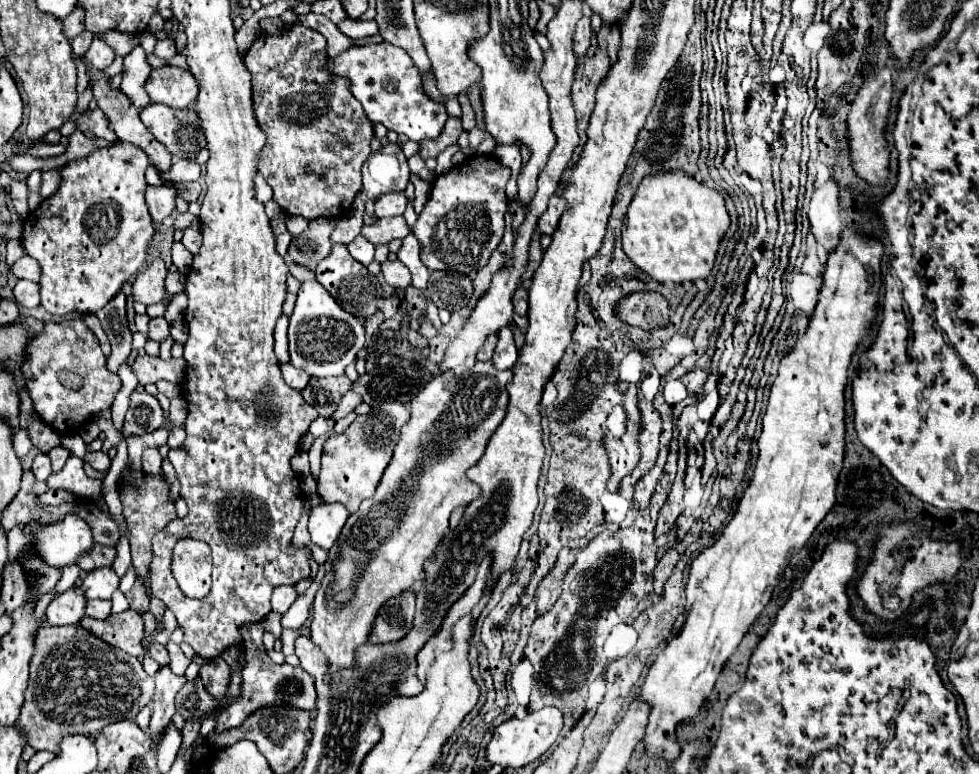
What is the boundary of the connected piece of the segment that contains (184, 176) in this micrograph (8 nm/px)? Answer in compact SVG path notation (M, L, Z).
M174 159L172 167L160 175L162 183L168 185L168 181L172 183L186 183L186 181L198 181L200 179L200 165L196 161L188 161L188 159Z

